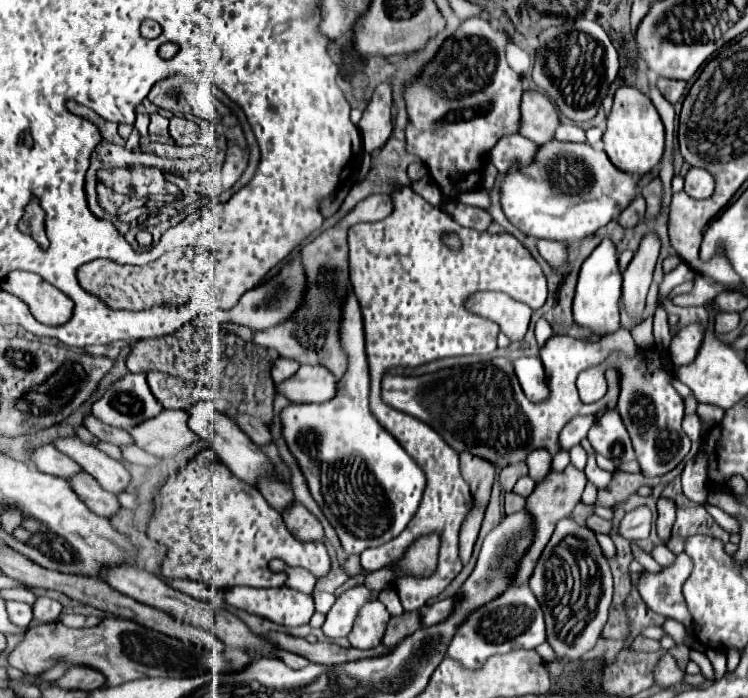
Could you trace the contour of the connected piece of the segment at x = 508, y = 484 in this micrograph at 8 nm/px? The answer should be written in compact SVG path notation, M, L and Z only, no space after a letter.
M525 462L509 464L499 473L499 480L505 492L512 491L517 480L528 474L528 467Z

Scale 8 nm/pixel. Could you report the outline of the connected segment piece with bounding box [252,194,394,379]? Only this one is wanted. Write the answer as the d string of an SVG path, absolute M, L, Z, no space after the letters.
M372 194L356 204L352 212L348 212L336 226L324 230L316 240L302 248L302 266L306 274L306 292L298 310L286 318L284 322L266 328L254 330L252 342L264 348L278 350L280 356L296 360L300 364L322 364L341 379L347 370L347 356L340 342L340 326L342 326L342 306L350 292L348 278L348 228L358 222L374 222L392 214L394 204L390 196Z

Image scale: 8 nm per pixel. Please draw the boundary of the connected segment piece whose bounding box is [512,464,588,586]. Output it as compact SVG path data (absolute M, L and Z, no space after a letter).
M568 464L564 472L558 472L558 474L556 474L556 472L550 472L548 478L546 478L544 482L536 484L534 492L526 498L524 510L528 512L528 516L530 516L532 522L534 522L534 538L532 538L532 544L530 544L530 548L526 550L524 558L522 558L520 564L518 564L516 574L512 576L512 586L522 586L522 584L528 582L528 578L532 576L532 570L534 570L534 566L536 566L536 562L538 562L542 550L544 550L544 546L548 544L548 540L550 540L550 536L552 536L552 532L554 532L554 526L556 526L558 518L564 518L566 514L570 514L570 512L574 510L574 506L580 502L580 496L582 496L582 492L584 492L586 482L588 482L588 480L586 480L586 474L584 474L582 470L576 470L572 464Z

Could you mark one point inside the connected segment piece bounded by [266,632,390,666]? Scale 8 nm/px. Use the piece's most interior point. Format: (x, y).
(329, 654)

